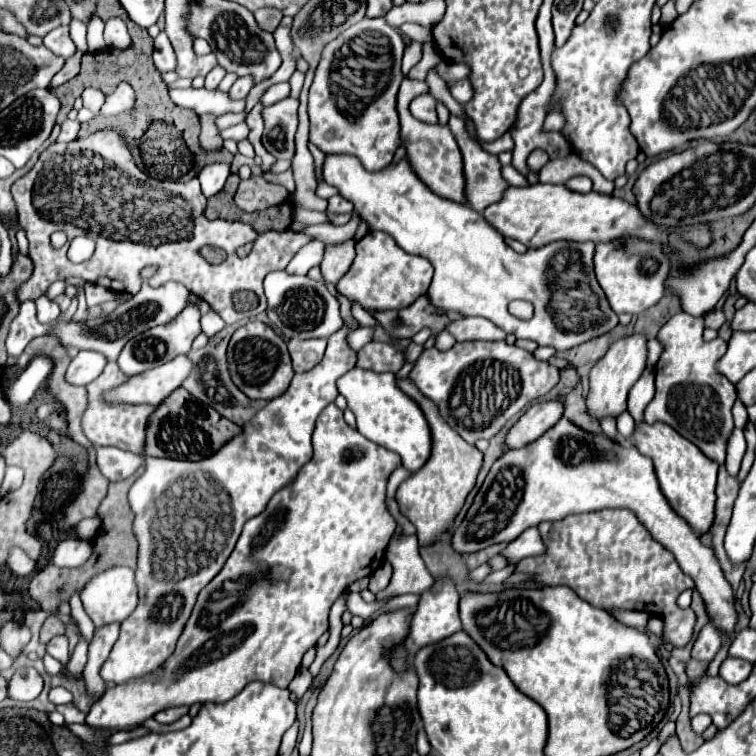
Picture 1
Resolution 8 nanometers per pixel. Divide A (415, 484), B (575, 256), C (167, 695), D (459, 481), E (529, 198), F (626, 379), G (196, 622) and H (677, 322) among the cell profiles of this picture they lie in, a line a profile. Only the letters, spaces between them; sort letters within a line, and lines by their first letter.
A D
B
C G
E
F
H

